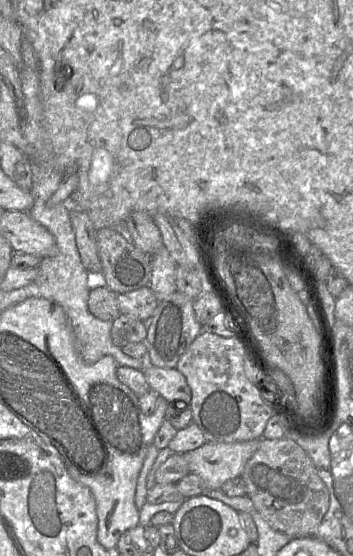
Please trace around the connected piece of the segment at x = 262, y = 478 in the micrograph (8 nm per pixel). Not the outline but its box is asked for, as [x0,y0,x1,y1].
[240,437,329,538]

